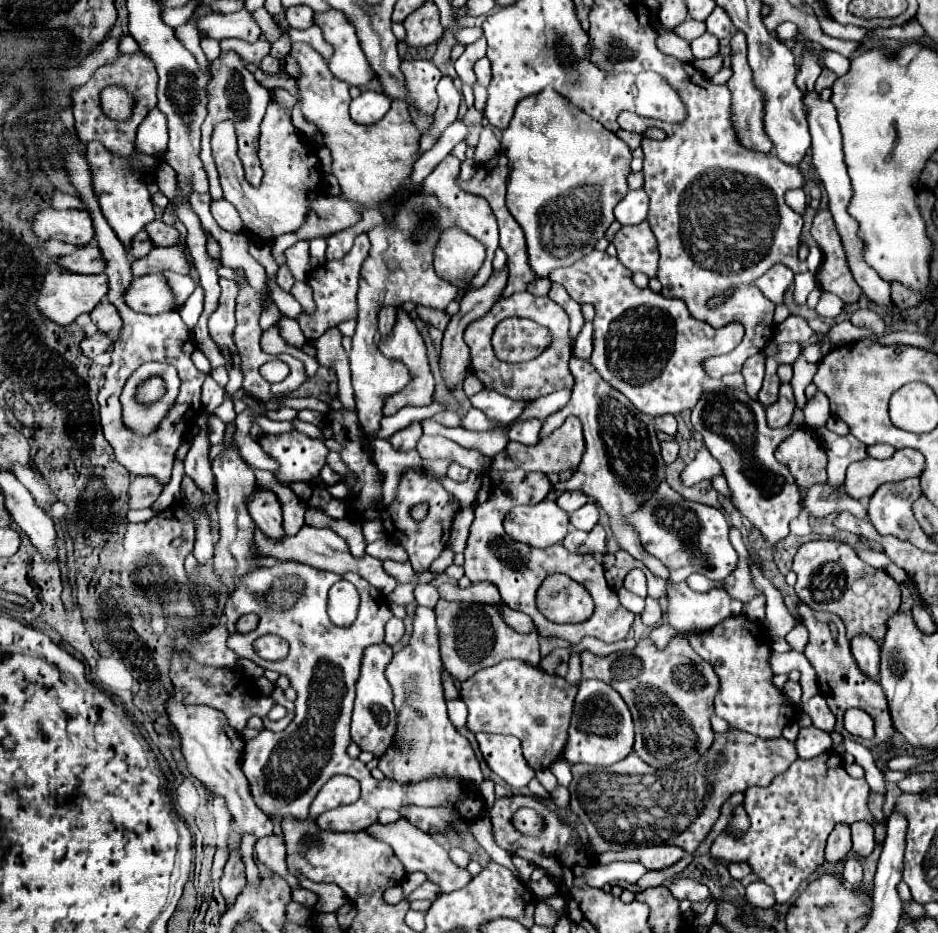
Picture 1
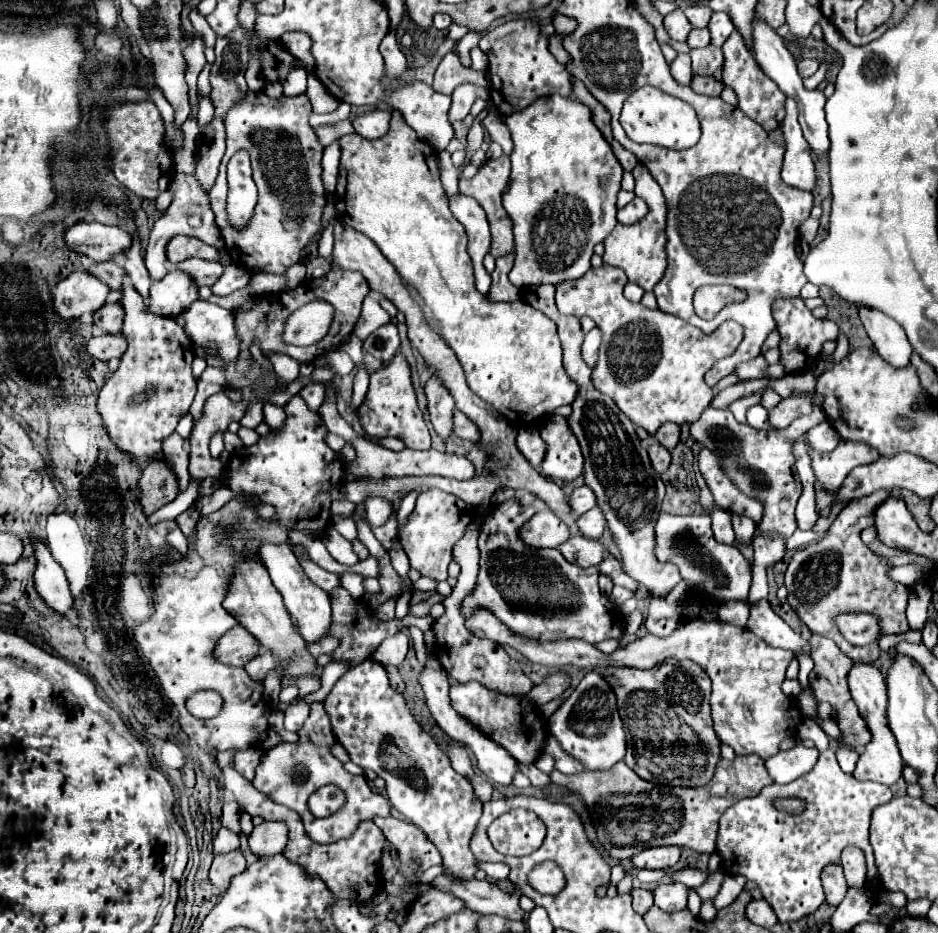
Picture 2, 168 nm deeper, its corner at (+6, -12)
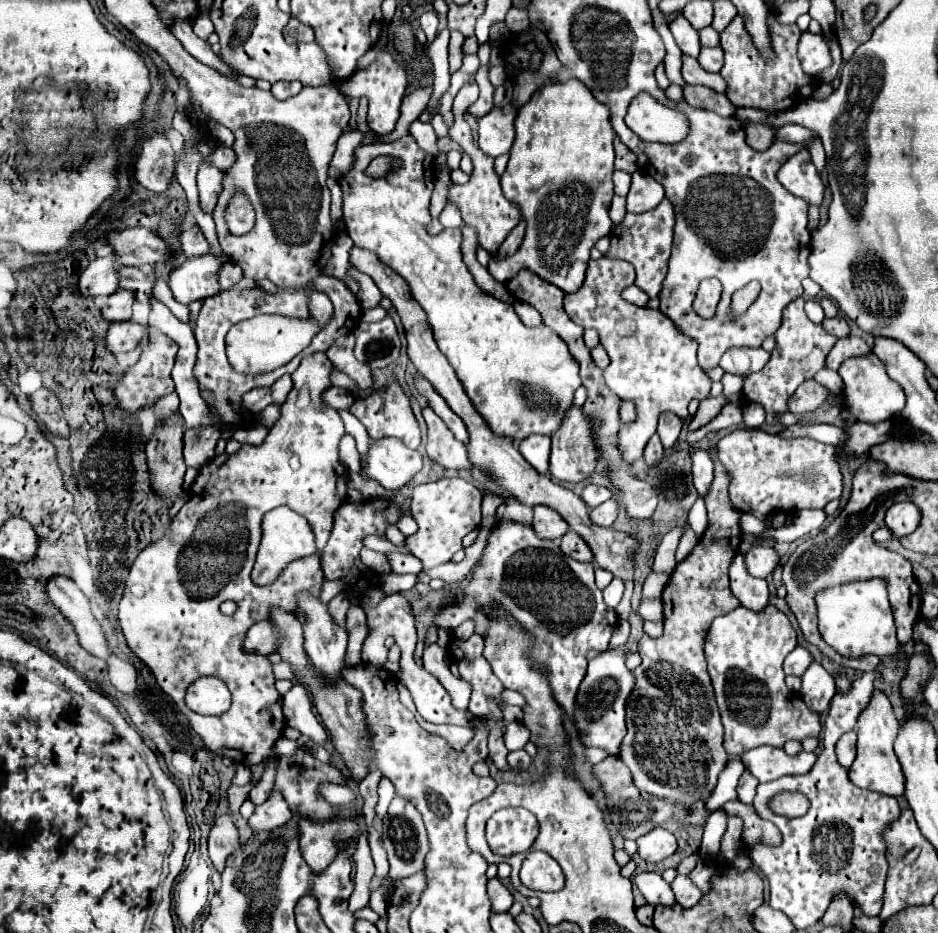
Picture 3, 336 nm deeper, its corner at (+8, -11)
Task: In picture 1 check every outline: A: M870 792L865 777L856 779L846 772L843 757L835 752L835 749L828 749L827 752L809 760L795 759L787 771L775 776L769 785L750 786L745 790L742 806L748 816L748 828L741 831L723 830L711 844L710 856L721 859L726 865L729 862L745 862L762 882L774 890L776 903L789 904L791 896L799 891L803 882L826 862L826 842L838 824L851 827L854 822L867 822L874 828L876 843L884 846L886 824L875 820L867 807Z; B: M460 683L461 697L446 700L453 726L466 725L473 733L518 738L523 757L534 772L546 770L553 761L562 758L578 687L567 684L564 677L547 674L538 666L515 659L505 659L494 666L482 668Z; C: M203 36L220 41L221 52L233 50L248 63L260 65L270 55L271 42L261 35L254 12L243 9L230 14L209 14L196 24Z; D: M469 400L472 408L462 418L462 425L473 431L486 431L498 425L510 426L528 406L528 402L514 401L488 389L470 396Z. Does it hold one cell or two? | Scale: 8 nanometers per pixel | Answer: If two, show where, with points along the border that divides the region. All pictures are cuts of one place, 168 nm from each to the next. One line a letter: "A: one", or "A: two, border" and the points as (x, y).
A: one
B: two, border (461, 697), (467, 708), (466, 724)
C: two, border (260, 34), (253, 42), (239, 37), (223, 37), (219, 40)
D: two, border (472, 408), (478, 409), (498, 424)

